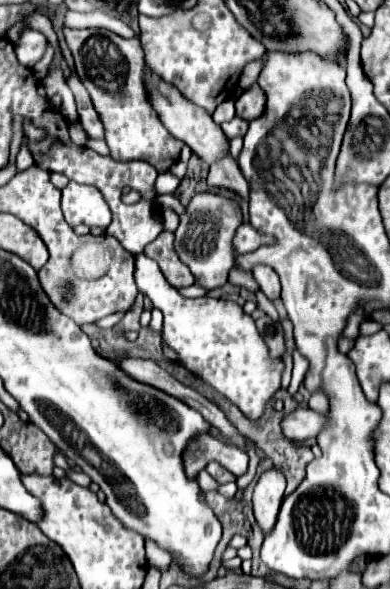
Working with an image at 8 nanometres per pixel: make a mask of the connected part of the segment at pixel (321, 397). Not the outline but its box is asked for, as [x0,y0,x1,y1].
[309,392,329,414]

